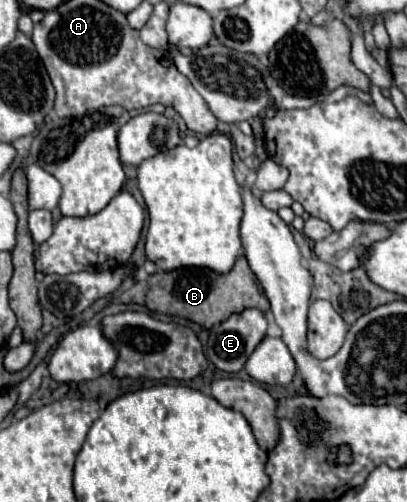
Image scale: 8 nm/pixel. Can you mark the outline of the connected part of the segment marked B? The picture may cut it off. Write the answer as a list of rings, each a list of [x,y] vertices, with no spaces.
[[[239,257],[233,265],[233,269],[227,275],[217,275],[209,269],[179,269],[179,271],[159,271],[151,275],[145,285],[141,285],[141,305],[145,305],[153,313],[163,315],[177,315],[183,319],[189,319],[193,323],[199,323],[201,327],[211,327],[215,323],[225,321],[233,313],[241,313],[245,307],[257,307],[261,311],[269,311],[269,301],[257,283],[257,277],[247,265],[245,257]]]

